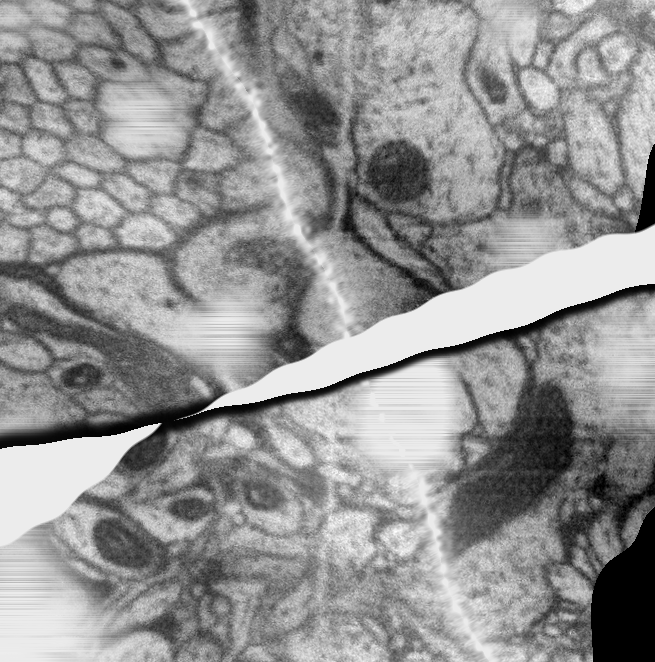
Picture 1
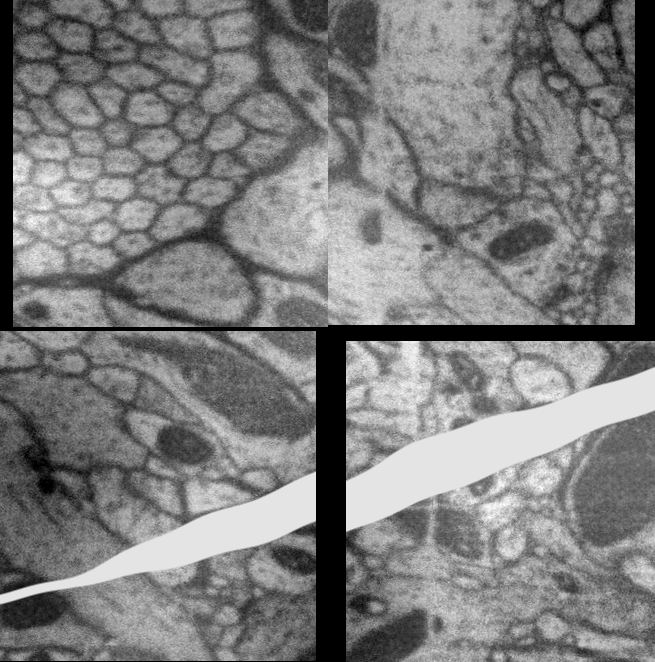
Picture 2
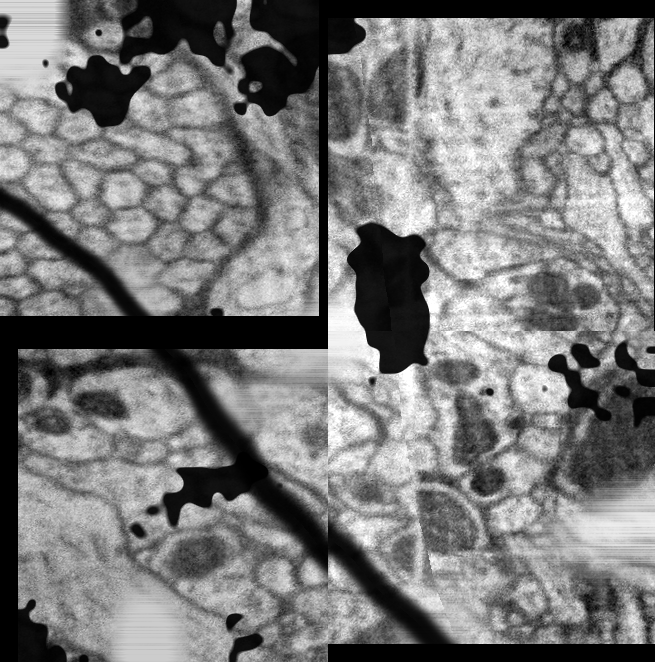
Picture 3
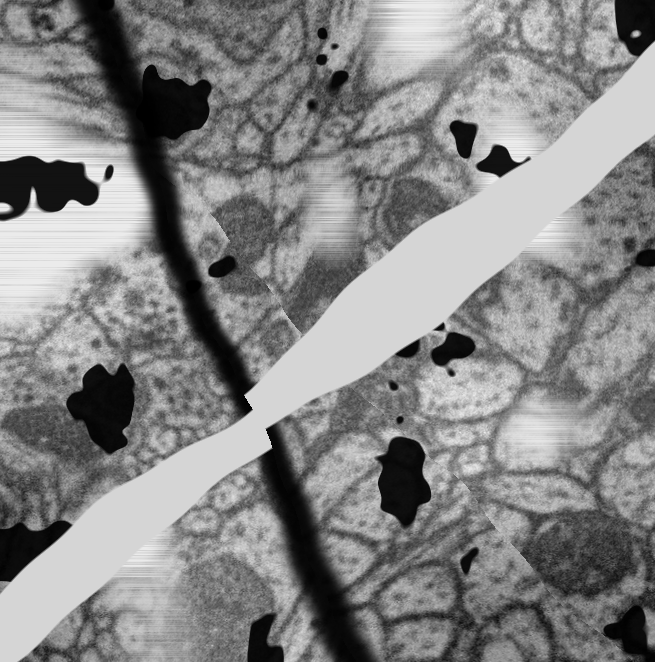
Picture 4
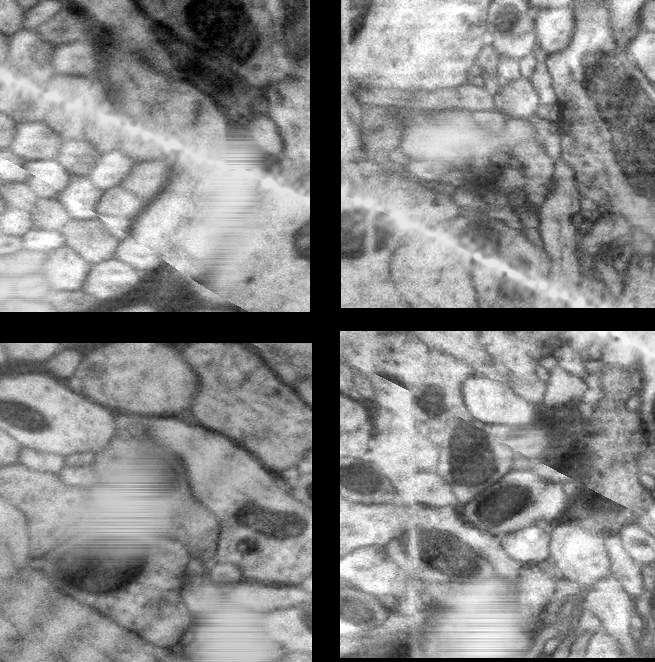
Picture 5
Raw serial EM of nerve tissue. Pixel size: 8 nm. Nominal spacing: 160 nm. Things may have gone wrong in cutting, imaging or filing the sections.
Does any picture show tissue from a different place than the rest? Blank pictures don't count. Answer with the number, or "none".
4

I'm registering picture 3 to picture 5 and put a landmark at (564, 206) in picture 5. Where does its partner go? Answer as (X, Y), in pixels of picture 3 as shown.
(633, 244)

